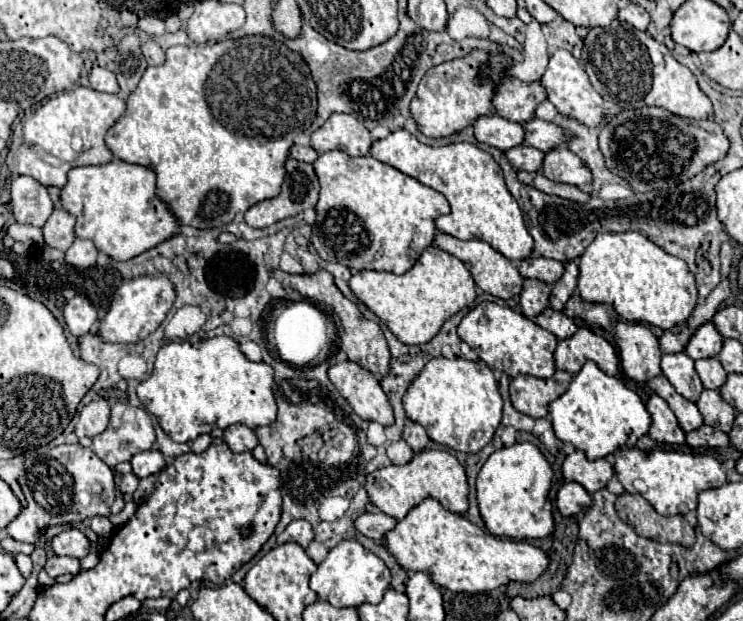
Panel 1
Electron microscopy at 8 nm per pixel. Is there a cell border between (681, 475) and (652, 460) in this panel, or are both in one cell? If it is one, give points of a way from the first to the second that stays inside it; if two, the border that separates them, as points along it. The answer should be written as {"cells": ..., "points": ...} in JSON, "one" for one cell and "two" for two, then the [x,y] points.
{"cells":"one","points":[[667,470]]}

